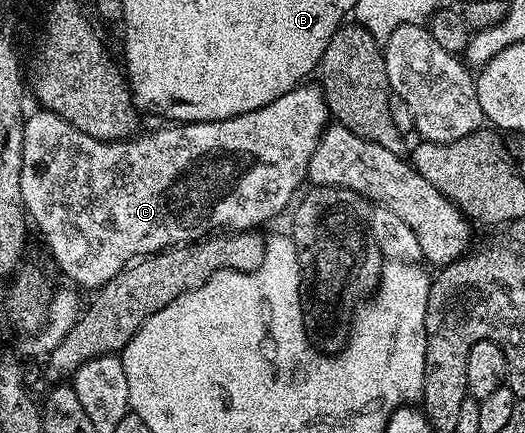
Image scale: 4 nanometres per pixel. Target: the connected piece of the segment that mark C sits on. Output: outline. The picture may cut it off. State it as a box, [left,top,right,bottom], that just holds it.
[22,85,330,289]

